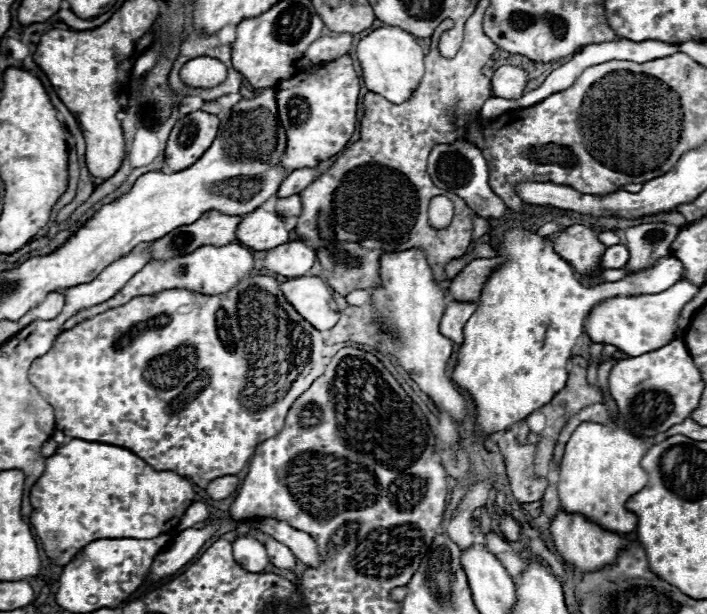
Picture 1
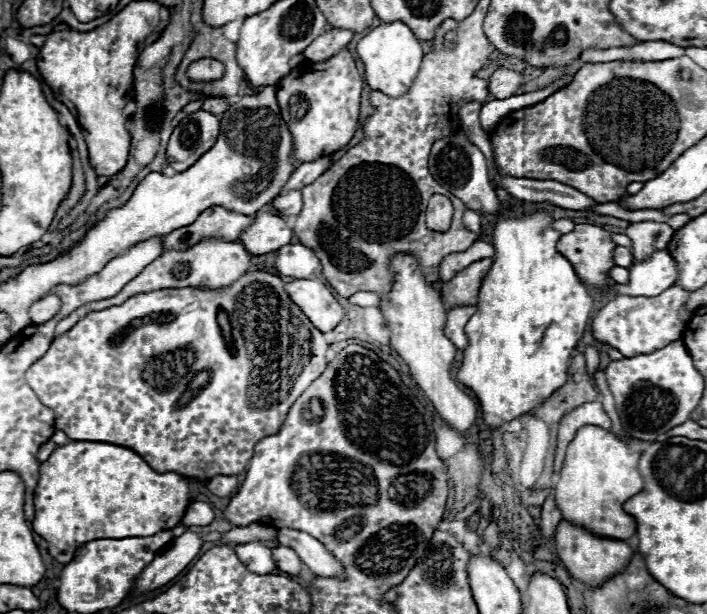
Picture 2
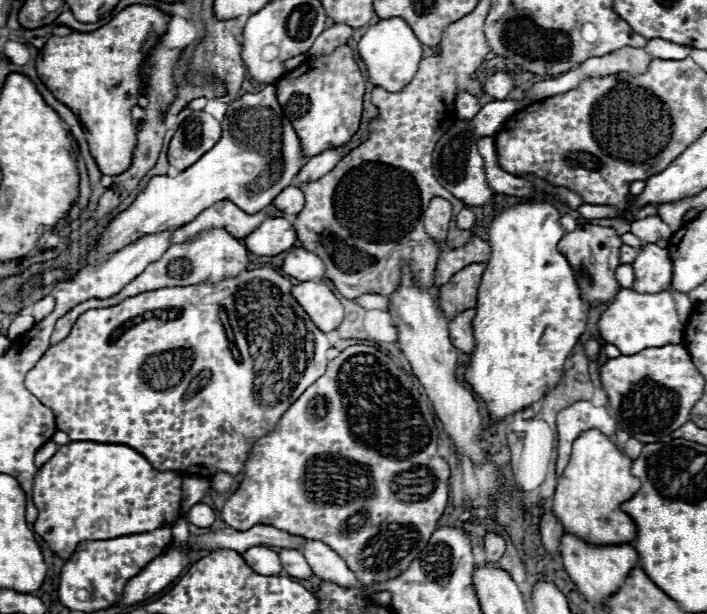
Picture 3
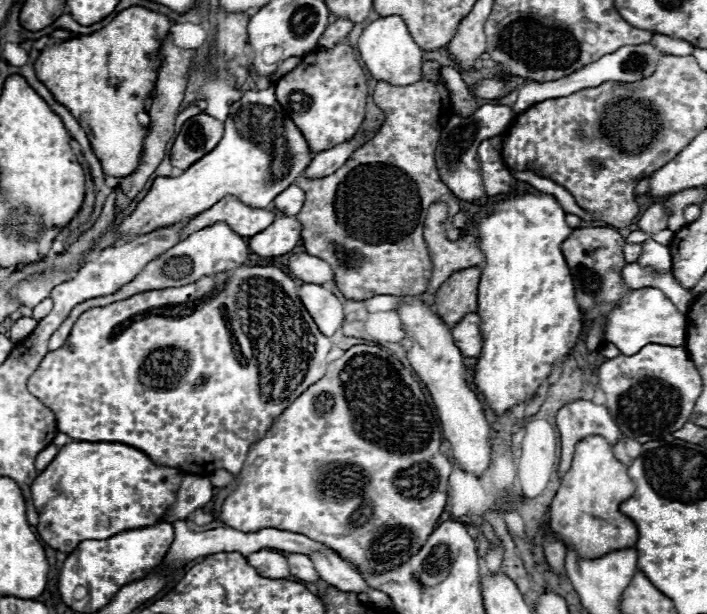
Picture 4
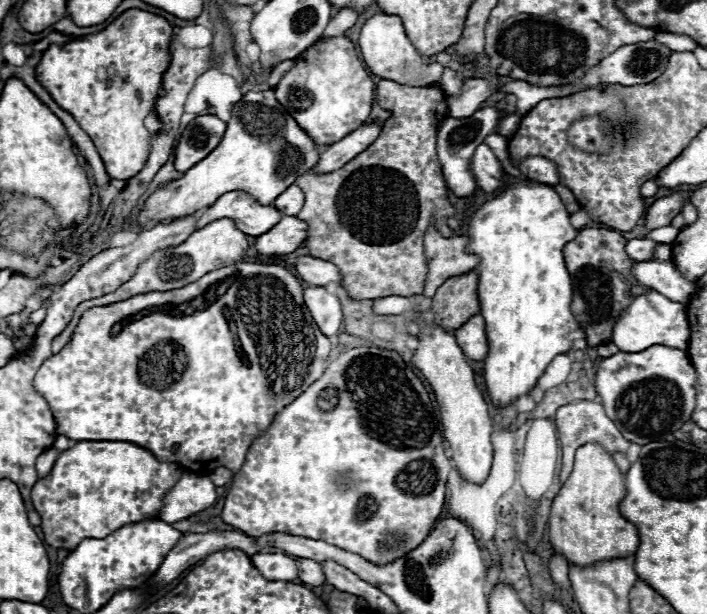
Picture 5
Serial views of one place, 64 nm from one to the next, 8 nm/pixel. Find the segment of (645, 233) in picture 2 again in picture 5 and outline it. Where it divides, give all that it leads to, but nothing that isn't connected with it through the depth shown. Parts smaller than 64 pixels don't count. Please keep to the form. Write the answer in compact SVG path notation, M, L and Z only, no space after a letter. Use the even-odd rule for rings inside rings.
M676 192L672 196L666 196L666 198L660 198L656 200L648 212L646 212L646 220L644 220L644 226L648 230L654 230L654 228L660 228L660 226L668 226L670 220L682 210L686 202L682 200L682 192Z

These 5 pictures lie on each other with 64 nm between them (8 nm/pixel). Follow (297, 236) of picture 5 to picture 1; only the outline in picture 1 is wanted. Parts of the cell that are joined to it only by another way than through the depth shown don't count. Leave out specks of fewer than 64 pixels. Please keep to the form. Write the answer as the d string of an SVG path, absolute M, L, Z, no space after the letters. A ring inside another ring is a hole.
M258 208L242 218L236 228L236 240L252 250L270 250L288 240L288 230L278 214Z

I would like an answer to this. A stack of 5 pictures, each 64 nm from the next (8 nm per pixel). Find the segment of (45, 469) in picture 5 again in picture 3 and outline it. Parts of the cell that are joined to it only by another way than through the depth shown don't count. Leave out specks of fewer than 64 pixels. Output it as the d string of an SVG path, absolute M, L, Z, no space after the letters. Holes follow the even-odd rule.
M54 442L44 444L44 448L40 448L40 452L36 452L36 466L40 468L44 462L48 462L56 450L58 450L58 444L54 444Z

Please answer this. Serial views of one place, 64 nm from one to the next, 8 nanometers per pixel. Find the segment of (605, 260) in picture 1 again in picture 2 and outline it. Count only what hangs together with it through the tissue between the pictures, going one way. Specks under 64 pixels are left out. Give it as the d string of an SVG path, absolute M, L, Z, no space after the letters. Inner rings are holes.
M616 246L614 252L612 252L612 260L614 260L614 266L622 266L622 268L630 268L632 266L632 252L630 248L624 248L624 246Z

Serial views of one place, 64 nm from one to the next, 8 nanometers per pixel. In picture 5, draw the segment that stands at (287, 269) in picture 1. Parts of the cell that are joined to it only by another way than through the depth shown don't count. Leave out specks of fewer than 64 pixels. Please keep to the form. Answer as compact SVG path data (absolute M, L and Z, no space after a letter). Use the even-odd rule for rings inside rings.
M298 256L294 266L296 266L298 278L310 286L326 286L330 282L340 284L338 268L326 260L312 258L312 256Z

